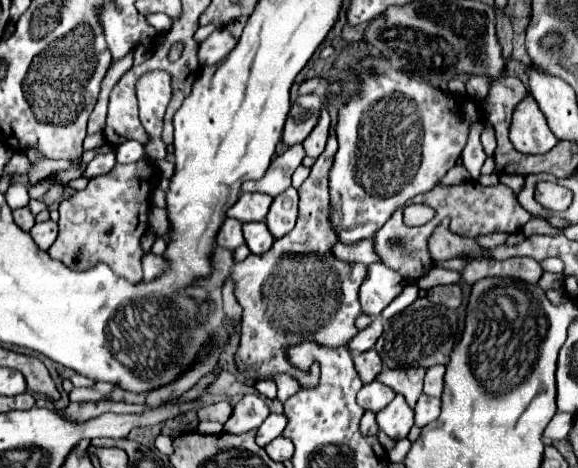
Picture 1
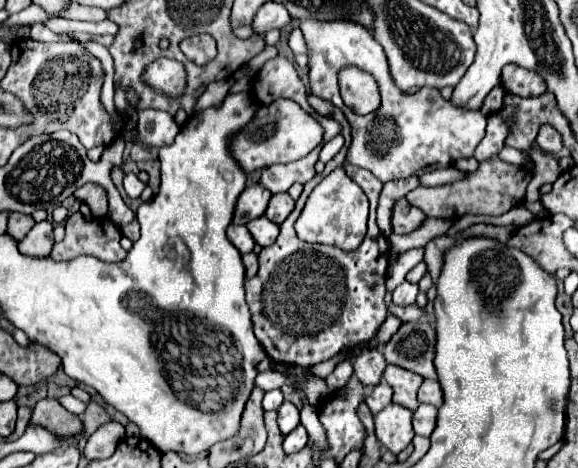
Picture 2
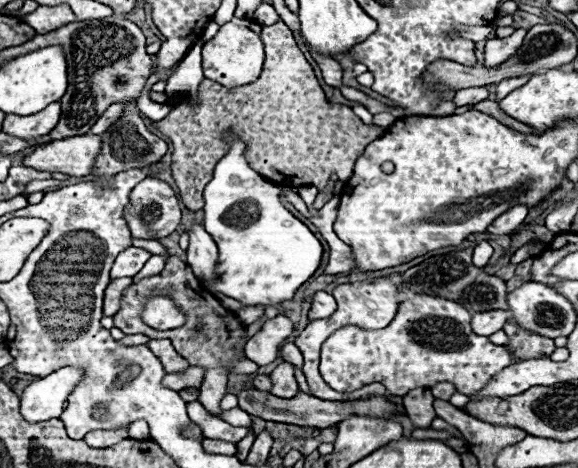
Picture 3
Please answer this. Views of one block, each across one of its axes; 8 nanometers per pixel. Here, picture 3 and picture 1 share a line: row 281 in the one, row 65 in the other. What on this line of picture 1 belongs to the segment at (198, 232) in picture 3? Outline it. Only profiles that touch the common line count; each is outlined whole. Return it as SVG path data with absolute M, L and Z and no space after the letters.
M226 28L214 30L204 42L200 42L200 50L198 50L200 66L212 66L224 60L234 48L234 44L236 44L236 38L232 38L232 34Z

